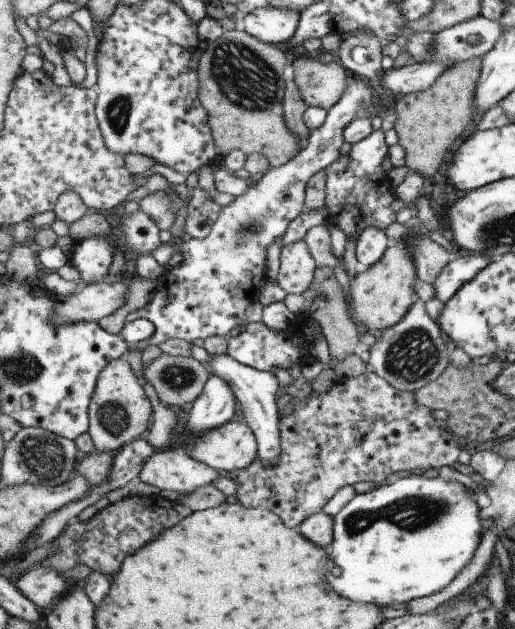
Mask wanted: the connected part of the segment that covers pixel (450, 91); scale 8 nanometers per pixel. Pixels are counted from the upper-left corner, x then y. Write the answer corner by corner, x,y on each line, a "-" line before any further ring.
482,57
453,62
436,80
426,88
426,92
403,95
395,100
393,113
397,118
394,129
399,134
399,144
405,149
405,166
420,172
428,180
432,176
452,142
464,132
464,128
474,118
474,90
480,77

